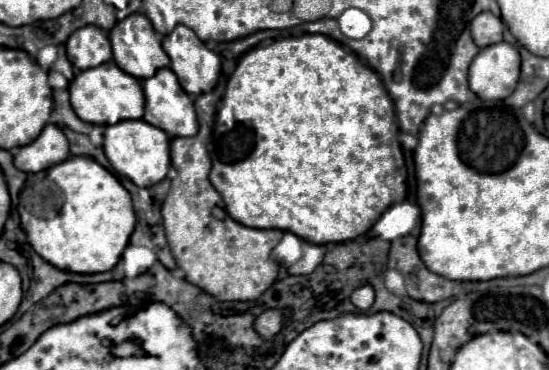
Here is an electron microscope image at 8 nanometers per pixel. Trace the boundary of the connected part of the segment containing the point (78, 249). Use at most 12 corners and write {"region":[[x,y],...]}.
{"region":[[71,156],[29,176],[21,228],[59,270],[111,270],[129,192]]}

